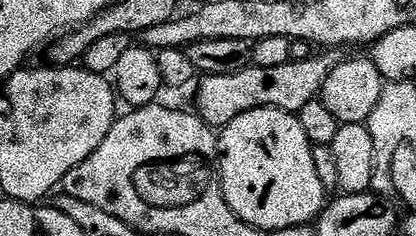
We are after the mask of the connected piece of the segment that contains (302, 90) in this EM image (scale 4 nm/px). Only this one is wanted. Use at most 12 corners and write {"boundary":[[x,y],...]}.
{"boundary":[[335,51],[204,76],[195,111],[222,130],[255,108],[299,114]]}

